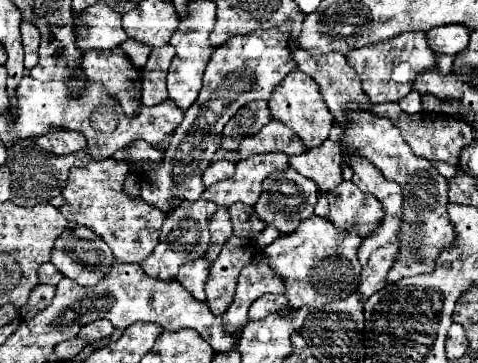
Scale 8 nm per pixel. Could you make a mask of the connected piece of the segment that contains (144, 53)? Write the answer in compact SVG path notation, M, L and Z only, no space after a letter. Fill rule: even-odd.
M125 40L121 44L121 48L125 48L129 60L137 66L137 68L143 68L143 64L147 62L147 56L151 54L151 48L147 48L147 44L139 44L139 40Z

